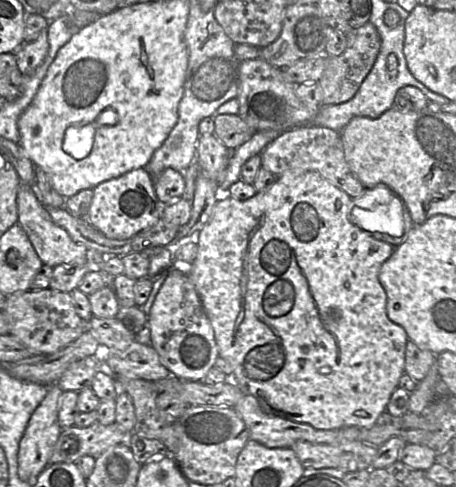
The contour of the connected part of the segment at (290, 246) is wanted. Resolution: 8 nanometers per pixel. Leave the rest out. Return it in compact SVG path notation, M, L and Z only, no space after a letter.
M316 171L285 172L277 176L270 188L257 192L247 200L234 199L220 191L219 186L219 200L198 235L196 258L192 265L186 268L214 329L219 356L232 367L230 379L244 395L257 398L266 413L294 422L307 423L319 430L351 426L372 427L378 417L386 411L391 395L405 373L408 337L400 325L388 318L387 296L379 281L380 267L392 255L394 246L354 225L350 217L351 203L352 198L347 193Z

